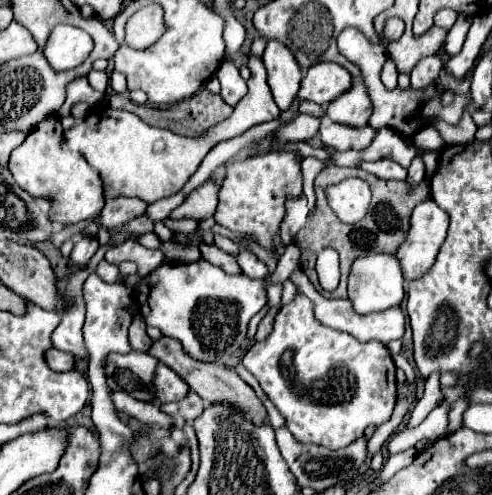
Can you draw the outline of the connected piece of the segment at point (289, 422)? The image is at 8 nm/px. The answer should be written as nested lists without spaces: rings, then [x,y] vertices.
[[[298,292],[296,298],[294,298],[290,304],[286,304],[286,306],[280,308],[280,312],[278,312],[278,316],[276,316],[276,322],[274,322],[272,334],[270,334],[264,342],[254,342],[254,346],[246,352],[242,364],[256,376],[256,380],[260,382],[260,388],[264,390],[266,398],[278,408],[278,412],[280,412],[282,418],[286,420],[286,428],[290,430],[290,434],[292,434],[298,442],[302,442],[302,444],[318,444],[318,446],[326,446],[326,448],[332,448],[332,450],[344,448],[344,446],[352,444],[354,440],[358,440],[358,438],[364,434],[364,428],[366,428],[366,426],[370,426],[370,424],[380,426],[380,424],[388,422],[390,416],[392,416],[396,398],[398,398],[398,394],[396,394],[396,374],[394,374],[394,372],[396,372],[396,366],[394,366],[394,362],[392,362],[392,356],[390,356],[388,348],[382,346],[380,342],[364,342],[364,344],[362,344],[362,342],[358,342],[354,336],[350,336],[350,334],[346,334],[346,332],[338,332],[338,330],[332,330],[332,328],[320,324],[320,322],[314,318],[314,314],[312,314],[312,302],[310,302],[302,292]]]

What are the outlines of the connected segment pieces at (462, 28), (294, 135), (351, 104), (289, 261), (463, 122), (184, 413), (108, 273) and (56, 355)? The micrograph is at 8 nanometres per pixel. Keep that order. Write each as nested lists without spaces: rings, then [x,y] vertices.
[[[468,14],[458,16],[454,28],[448,32],[448,38],[446,38],[446,46],[444,46],[446,56],[454,56],[462,50],[462,44],[464,44],[464,38],[468,34],[470,24],[472,24],[472,16],[468,16]]]
[[[296,116],[292,122],[280,126],[272,136],[276,142],[308,142],[318,134],[320,120],[314,116]]]
[[[354,80],[352,88],[342,96],[338,96],[326,108],[326,116],[332,122],[352,126],[352,128],[366,126],[370,114],[372,114],[372,102],[368,98],[366,86],[360,80]]]
[[[296,244],[286,246],[286,252],[282,254],[278,268],[270,274],[270,284],[284,282],[286,278],[290,278],[290,274],[298,268],[298,258],[300,258],[300,250],[296,248]]]
[[[470,106],[464,108],[464,116],[460,118],[460,124],[450,126],[444,120],[432,120],[432,126],[440,132],[444,142],[450,146],[452,144],[468,144],[474,140],[474,134],[476,134],[476,126],[470,116]]]
[[[190,392],[184,400],[180,402],[166,402],[166,404],[160,404],[160,410],[166,412],[166,414],[178,414],[180,418],[184,418],[186,422],[194,422],[200,412],[204,410],[204,404],[202,404],[202,398],[196,394],[196,392]]]
[[[102,260],[98,264],[98,276],[104,280],[104,282],[120,282],[120,274],[118,274],[118,266]]]
[[[56,348],[48,350],[46,362],[48,362],[48,366],[54,372],[70,372],[70,370],[74,370],[74,356],[72,354],[66,354],[66,352],[60,352]]]

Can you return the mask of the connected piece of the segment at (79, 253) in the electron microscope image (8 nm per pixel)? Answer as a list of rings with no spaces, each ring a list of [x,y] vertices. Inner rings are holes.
[[[80,238],[76,244],[74,244],[74,250],[70,254],[70,262],[78,268],[86,266],[88,260],[94,256],[94,252],[98,250],[98,240],[96,238]]]

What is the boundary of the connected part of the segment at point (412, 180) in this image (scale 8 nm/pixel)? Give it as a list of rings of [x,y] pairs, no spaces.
[[[418,152],[416,158],[412,160],[410,168],[408,168],[408,184],[410,184],[410,186],[420,184],[420,182],[424,180],[424,172],[426,172],[426,168],[424,168],[424,162],[422,162],[422,154]]]

